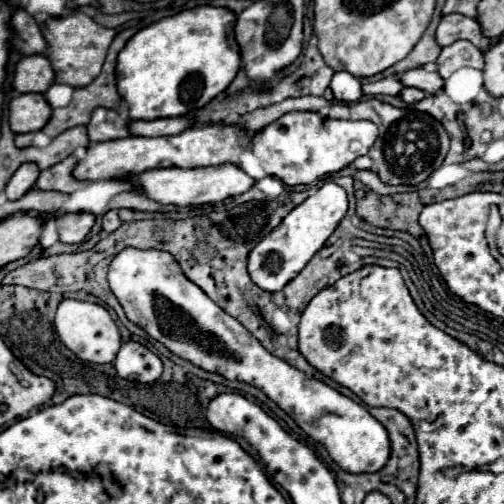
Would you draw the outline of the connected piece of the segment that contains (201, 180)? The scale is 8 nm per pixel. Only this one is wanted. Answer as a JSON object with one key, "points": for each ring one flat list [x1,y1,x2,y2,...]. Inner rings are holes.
{"points":[[218,164,218,166,206,166,206,168,160,168,160,170,148,170,136,178,130,178,132,184,140,186,148,198,160,202,160,204,176,204,176,206,196,206,196,204,210,204,220,202,230,196,238,196,248,192,254,186,254,178,248,176,242,168,236,164]]}

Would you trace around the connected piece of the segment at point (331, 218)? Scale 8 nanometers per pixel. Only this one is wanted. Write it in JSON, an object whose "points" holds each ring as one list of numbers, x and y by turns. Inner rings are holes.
{"points":[[326,182,316,194,298,204,248,256,248,272,254,284,266,292,280,292,290,280,294,280,312,256,324,246,338,222,346,216,348,198,344,188,334,182]]}

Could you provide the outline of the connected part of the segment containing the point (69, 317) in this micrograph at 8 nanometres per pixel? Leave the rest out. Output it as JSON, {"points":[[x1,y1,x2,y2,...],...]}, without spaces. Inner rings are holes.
{"points":[[62,300,58,310,56,310,54,326,56,326,56,332,62,340,62,344,68,350,72,350,84,362,108,364,116,358,116,352,120,350,120,344,122,344,118,326,114,324,108,310,102,308,100,304,78,302,78,300]]}

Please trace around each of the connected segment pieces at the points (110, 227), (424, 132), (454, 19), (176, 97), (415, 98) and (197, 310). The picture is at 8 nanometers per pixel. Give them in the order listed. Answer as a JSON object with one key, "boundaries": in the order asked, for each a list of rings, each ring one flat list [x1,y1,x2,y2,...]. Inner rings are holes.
{"boundaries":[[[108,210,106,214,104,214,104,218,102,218,102,228,104,228,104,232,114,232,118,226,122,224,122,220,118,218,118,212,116,210]],[[376,98,354,102,352,106,336,102,328,108,326,116,336,118,336,120,370,120,378,126,380,136,370,148,368,156,374,160,374,170,378,172,380,180,384,180,386,184,418,186,426,182,428,176,436,168,440,168,450,148,450,138,444,126,438,120,434,120,430,114,418,112,414,108,408,108,408,110,394,108]],[[446,14,442,16,438,30,436,30,436,42,440,46,450,46,456,40,470,40,476,48,486,52,490,48,490,40,482,36,480,24,474,18,462,16,462,14]],[[198,6,184,10,176,16,164,18,142,28,134,34,122,48,116,64,116,84,120,98,128,104,128,114,132,120,158,120,174,118,194,112,206,106,212,98,224,92,240,70,240,52,234,40,234,22,236,16,226,8]],[[404,88,398,96,400,96,406,104,416,104,416,102,420,102,426,94,424,94,422,90,418,90,418,88]],[[124,248,110,264,108,270,108,284,112,294,118,298,120,306,124,308,126,316,130,322,140,326,148,336,154,340,162,342,172,354,192,362,194,366,206,370,206,372,216,372,228,380,240,380,250,386,260,388,272,402,276,402,294,422,316,442,324,444,332,460,346,472,352,474,362,474,362,472,378,472,390,456,390,440,386,428,370,416,370,412,354,402,352,398,336,392,328,384,306,376,304,372,296,370,288,362,276,358,270,354,236,318,226,314,218,304,214,304,194,282,190,282,178,262,162,250,136,250,136,248]]]}

